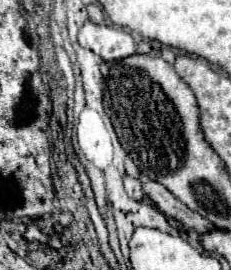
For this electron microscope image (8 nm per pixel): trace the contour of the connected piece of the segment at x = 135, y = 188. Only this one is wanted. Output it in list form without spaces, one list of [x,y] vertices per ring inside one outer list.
[[[124,176],[124,188],[126,188],[128,196],[132,196],[134,200],[142,200],[142,198],[144,198],[142,182],[140,182],[138,178],[132,178],[132,176]]]

